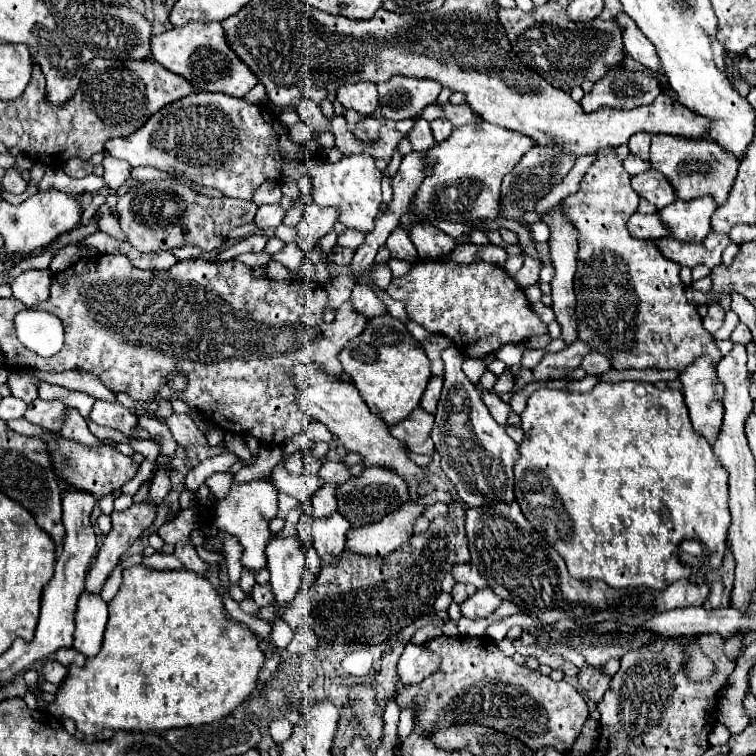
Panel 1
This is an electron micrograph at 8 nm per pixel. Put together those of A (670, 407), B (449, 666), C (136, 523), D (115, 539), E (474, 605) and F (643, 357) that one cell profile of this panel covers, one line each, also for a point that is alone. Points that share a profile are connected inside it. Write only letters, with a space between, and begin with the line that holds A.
A
B
C D
E
F

